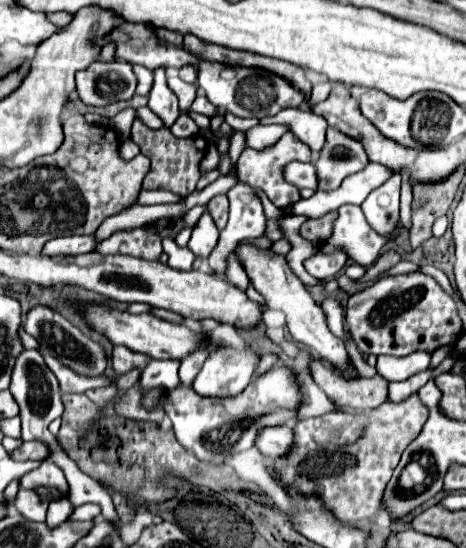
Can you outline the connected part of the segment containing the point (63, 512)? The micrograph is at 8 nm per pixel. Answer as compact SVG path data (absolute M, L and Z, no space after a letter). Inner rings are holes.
M59 498L49 502L49 510L47 510L47 526L55 528L57 524L65 522L69 518L69 512L73 512L73 506L67 498Z

